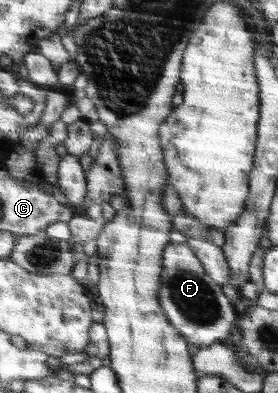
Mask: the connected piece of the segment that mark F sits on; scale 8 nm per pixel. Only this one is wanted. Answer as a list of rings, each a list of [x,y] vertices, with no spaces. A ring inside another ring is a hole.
[[[169,243],[169,246],[165,247],[161,267],[161,288],[157,298],[160,299],[161,310],[164,310],[169,322],[196,349],[207,347],[219,338],[225,338],[233,328],[235,310],[229,298],[221,292],[221,286],[215,284],[211,276],[207,276],[196,251],[187,243]]]

